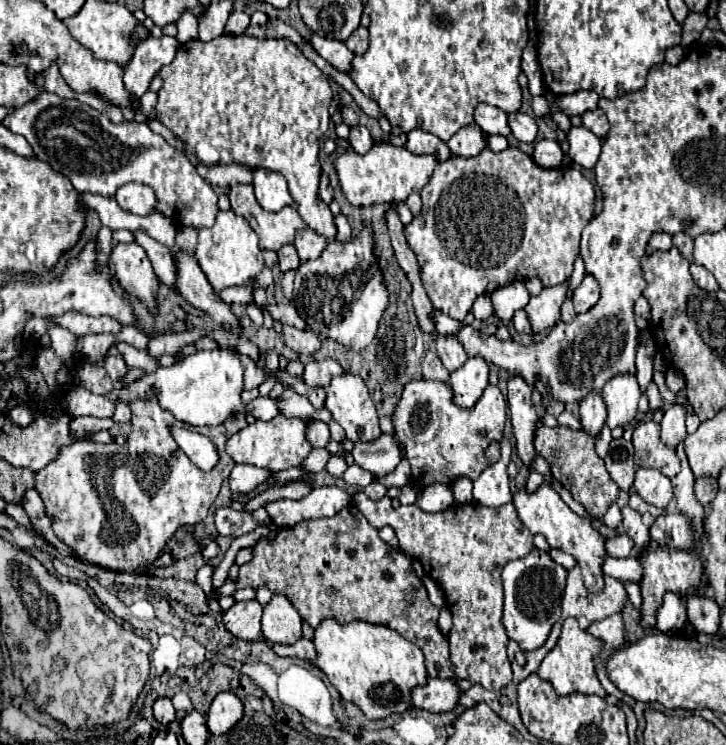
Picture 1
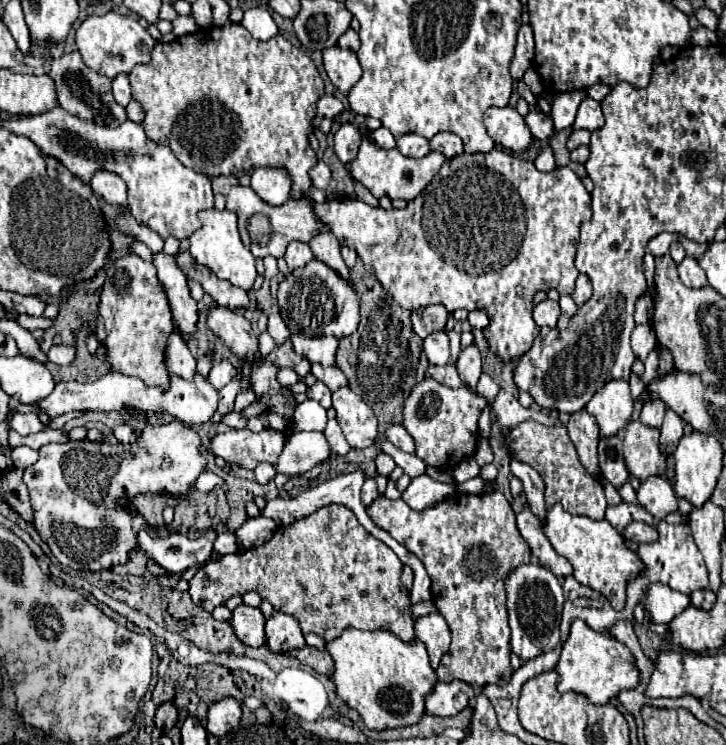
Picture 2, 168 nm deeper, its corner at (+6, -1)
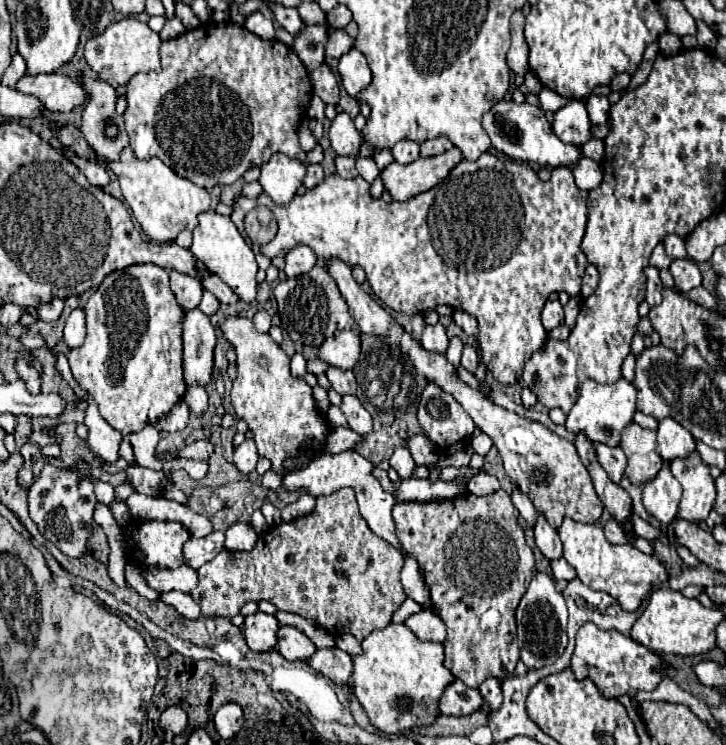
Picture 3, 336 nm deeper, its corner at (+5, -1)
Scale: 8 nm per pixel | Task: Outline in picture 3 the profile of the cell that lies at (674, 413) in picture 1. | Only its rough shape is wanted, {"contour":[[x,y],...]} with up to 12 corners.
{"contour":[[670,416],[660,422],[658,454],[668,462],[696,448],[694,436]]}

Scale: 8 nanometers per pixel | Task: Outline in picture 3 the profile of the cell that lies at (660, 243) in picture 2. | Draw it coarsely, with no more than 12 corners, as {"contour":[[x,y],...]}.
{"contour":[[664,244],[652,250],[650,264],[656,268],[668,268],[670,258],[666,256]]}

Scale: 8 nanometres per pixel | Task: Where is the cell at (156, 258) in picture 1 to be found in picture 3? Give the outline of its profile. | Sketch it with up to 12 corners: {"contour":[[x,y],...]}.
{"contour":[[200,310],[184,314],[186,386],[212,380],[216,334]]}

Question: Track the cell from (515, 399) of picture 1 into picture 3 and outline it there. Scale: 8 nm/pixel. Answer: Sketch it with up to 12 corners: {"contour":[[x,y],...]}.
{"contour":[[538,512],[536,546],[548,558],[562,556],[562,542],[544,514]]}

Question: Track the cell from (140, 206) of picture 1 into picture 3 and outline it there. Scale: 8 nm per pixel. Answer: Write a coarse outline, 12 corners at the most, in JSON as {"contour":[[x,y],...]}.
{"contour":[[72,156],[72,162],[84,172],[92,186],[110,184],[108,170],[90,160]]}

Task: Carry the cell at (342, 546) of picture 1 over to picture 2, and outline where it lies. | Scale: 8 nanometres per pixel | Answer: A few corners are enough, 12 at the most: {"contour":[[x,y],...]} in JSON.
{"contour":[[343,504],[209,560],[213,612],[255,590],[303,634],[415,638],[403,562]]}

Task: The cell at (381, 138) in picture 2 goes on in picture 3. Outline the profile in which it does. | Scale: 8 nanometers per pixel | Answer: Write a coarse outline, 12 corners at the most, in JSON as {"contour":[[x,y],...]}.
{"contour":[[390,148],[374,150],[372,158],[378,164],[378,168],[386,168],[392,158]]}

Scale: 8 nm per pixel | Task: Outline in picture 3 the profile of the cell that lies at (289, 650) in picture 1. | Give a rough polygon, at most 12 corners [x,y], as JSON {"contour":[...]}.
{"contour":[[338,648],[316,650],[308,664],[346,684],[352,674],[350,656]]}

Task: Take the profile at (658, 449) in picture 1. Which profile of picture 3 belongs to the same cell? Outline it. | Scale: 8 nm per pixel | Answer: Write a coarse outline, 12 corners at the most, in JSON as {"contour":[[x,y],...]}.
{"contour":[[630,422],[620,448],[626,478],[642,486],[662,468],[656,430]]}

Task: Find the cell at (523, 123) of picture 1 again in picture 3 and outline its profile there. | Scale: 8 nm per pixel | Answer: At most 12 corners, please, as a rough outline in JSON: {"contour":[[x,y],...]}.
{"contour":[[580,100],[552,118],[554,134],[574,146],[590,140],[590,120]]}

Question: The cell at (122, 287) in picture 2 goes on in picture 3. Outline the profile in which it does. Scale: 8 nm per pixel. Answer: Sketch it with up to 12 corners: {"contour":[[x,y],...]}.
{"contour":[[156,264],[108,274],[68,352],[132,434],[186,392],[182,320]]}

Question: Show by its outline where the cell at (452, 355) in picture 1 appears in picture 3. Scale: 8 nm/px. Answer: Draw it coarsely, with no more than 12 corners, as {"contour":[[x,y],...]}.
{"contour":[[442,324],[426,326],[422,348],[446,354],[450,338]]}

